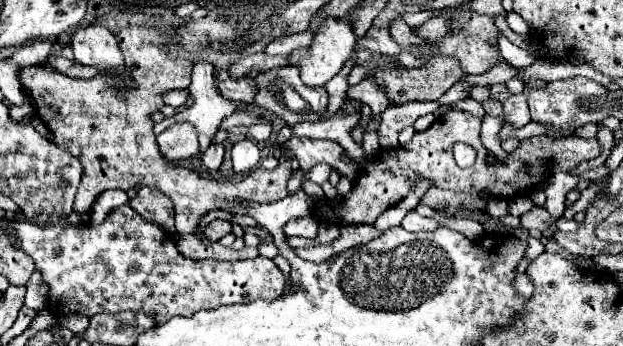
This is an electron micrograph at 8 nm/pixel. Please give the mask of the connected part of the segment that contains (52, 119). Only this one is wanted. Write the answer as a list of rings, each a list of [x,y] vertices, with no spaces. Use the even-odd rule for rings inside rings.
[[[125,27],[115,35],[115,39],[125,57],[126,72],[135,83],[135,87],[127,90],[117,89],[120,80],[103,72],[93,79],[73,79],[55,71],[53,67],[47,67],[45,63],[21,67],[17,75],[21,87],[27,91],[27,97],[35,107],[35,115],[55,135],[55,143],[77,157],[83,165],[83,175],[73,205],[75,211],[89,211],[97,195],[107,189],[129,191],[147,185],[173,201],[177,233],[195,233],[199,219],[207,211],[223,207],[223,203],[229,199],[271,203],[287,197],[285,187],[291,173],[287,161],[271,171],[255,167],[239,183],[207,181],[191,169],[163,161],[157,149],[153,133],[155,123],[151,115],[163,109],[163,95],[167,91],[185,89],[189,85],[193,63],[189,59],[173,57],[169,49],[169,37],[155,27]]]

